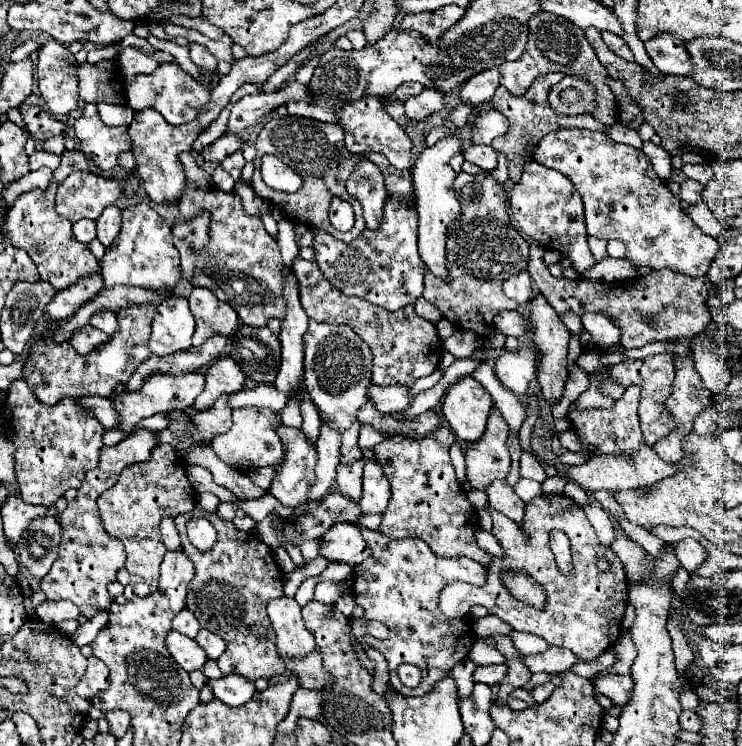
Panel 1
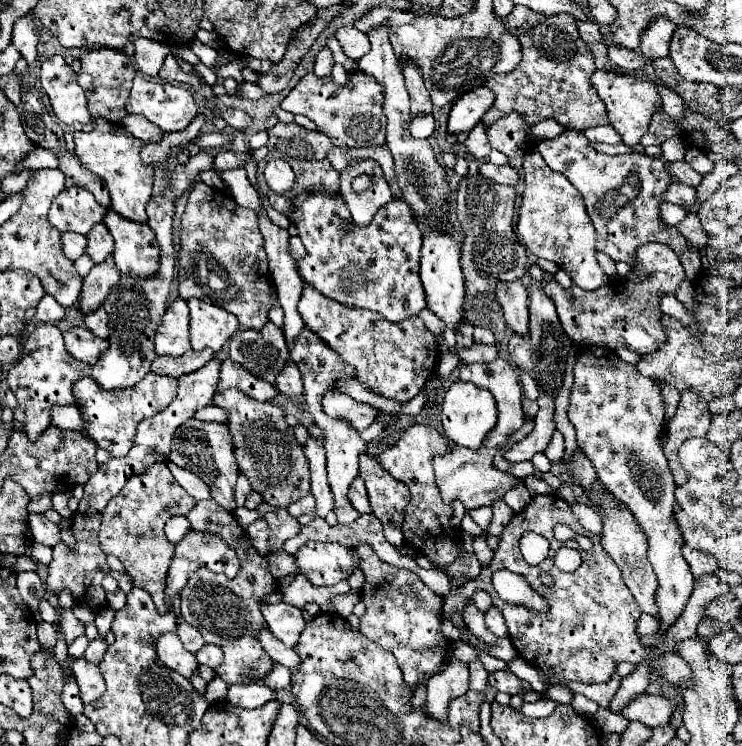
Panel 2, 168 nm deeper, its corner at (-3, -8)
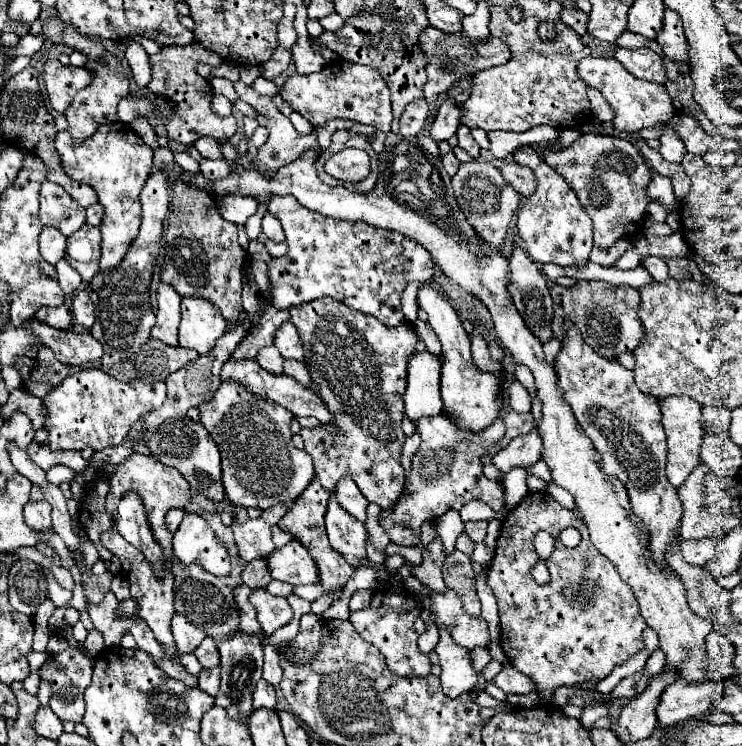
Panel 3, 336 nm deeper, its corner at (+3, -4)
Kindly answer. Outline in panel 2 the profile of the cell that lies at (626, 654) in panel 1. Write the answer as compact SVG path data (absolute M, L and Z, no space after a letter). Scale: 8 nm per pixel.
M547 673L547 675L555 684L565 685L567 688L571 688L573 692L579 692L579 694L587 696L589 700L597 702L597 704L603 706L603 708L609 708L611 700L613 700L615 692L619 690L619 684L621 684L621 676L619 676L619 674L613 674L613 676L611 676L611 682L607 682L607 684L583 684L583 682L561 680L549 673Z

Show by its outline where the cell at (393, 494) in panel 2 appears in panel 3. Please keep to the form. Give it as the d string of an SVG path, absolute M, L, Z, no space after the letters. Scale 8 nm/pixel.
M319 298L303 306L293 306L289 308L289 314L303 342L305 368L311 376L309 390L323 398L335 420L331 420L331 426L337 428L337 434L331 434L325 426L305 428L305 450L315 462L315 476L327 492L335 488L341 476L349 476L355 480L369 502L379 504L381 510L391 510L405 482L405 470L401 466L401 448L405 434L401 430L401 420L405 416L403 394L407 386L407 356L413 354L417 342L413 328L409 324L387 328L377 318L351 310L349 306L343 306L343 302L337 302L333 298Z

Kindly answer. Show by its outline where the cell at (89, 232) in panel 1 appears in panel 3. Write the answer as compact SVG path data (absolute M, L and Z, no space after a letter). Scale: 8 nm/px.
M43 228L39 234L39 248L41 248L41 256L49 262L55 264L63 258L65 254L65 240L59 230L51 230L51 228Z

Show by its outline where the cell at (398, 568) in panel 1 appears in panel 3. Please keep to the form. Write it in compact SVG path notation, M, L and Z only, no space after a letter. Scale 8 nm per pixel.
M379 590L373 598L373 602L369 604L369 608L359 610L359 612L351 612L349 622L355 626L355 630L361 634L361 638L365 638L367 642L371 642L375 648L379 648L379 652L385 656L387 668L403 678L411 678L411 676L427 676L431 670L431 662L429 658L419 652L417 648L417 632L413 628L415 618L419 616L419 604L415 602L413 594L403 592L403 594L389 594L387 590Z

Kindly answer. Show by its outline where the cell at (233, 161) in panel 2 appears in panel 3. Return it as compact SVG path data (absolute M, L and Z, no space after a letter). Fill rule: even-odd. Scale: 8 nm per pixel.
M187 44L187 46L163 46L157 54L149 56L151 62L151 82L149 90L173 104L173 114L167 118L165 128L171 140L177 140L181 144L193 144L203 158L217 160L221 158L219 142L217 140L229 140L237 132L237 122L233 116L217 116L211 110L213 100L213 88L207 78L197 74L199 64L211 64L219 66L221 58L215 58L215 54L207 54L207 50L199 50L199 46ZM207 134L207 136L201 136ZM201 136L201 138L199 138ZM213 136L213 138L211 138Z

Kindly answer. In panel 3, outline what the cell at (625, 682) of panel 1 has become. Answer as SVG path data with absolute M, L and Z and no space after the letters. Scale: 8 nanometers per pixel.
M677 680L665 688L657 706L657 718L661 726L673 726L685 718L699 718L711 710L711 704L723 696L721 680L685 682Z

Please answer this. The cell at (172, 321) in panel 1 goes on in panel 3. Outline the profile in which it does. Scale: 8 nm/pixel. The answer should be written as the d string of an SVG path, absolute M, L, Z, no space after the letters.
M161 282L157 286L157 322L151 330L151 338L157 338L169 346L179 346L177 344L179 322L181 322L181 298L171 286Z

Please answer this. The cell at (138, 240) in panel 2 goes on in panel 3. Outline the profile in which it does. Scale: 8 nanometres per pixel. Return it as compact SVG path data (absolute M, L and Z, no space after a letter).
M93 204L93 206L87 208L87 224L101 226L101 218L103 218L103 206Z

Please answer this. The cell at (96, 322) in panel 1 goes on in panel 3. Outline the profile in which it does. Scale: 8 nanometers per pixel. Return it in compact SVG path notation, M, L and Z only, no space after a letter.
M79 290L73 300L71 300L71 310L73 310L73 318L77 324L81 324L83 328L91 328L93 326L93 302L89 298L89 294L85 290Z

